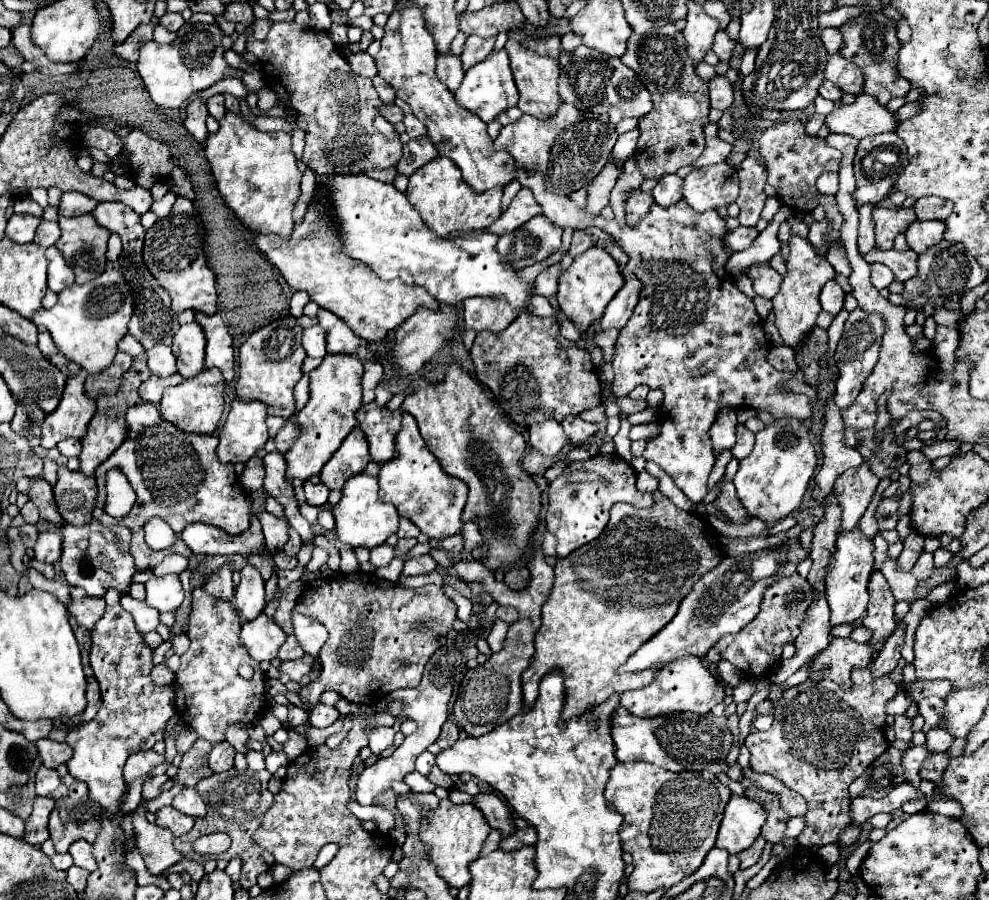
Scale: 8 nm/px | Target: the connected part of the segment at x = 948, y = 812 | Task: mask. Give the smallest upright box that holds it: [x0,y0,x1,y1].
[926,799,962,819]

